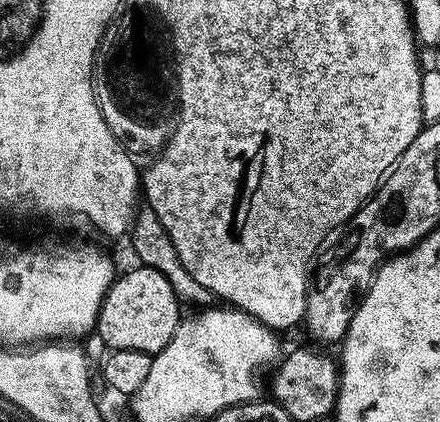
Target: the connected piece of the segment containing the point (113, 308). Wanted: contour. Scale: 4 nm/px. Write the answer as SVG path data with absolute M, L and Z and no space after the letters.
M140 264L134 267L122 278L121 275L114 277L99 308L95 334L101 337L102 344L109 350L130 350L154 355L171 344L171 336L175 336L183 317L183 306L163 272Z

